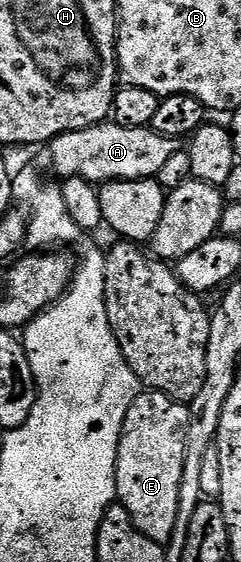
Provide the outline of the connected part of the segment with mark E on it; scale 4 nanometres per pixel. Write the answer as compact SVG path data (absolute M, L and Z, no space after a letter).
M142 391L131 403L127 419L123 419L121 442L117 452L117 501L131 515L131 523L147 539L159 546L168 546L175 531L175 519L179 515L179 483L183 479L183 455L185 432L189 418L188 404L173 401L167 395Z

